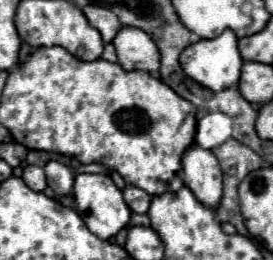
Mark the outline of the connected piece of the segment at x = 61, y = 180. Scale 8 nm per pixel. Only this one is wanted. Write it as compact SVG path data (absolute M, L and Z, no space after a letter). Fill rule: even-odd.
M48 162L44 166L46 178L48 178L48 186L54 190L56 196L68 196L72 194L72 186L74 186L74 174L68 166L60 164L60 162Z

